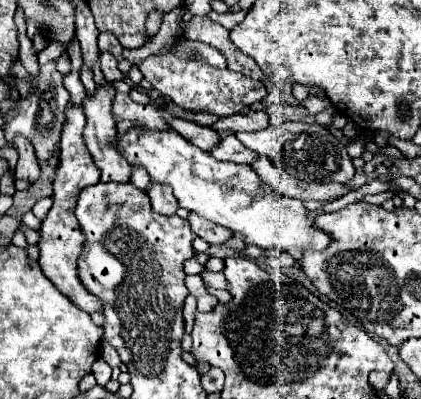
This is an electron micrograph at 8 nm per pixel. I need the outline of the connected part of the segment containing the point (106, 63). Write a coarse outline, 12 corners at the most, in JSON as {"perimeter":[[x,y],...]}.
{"perimeter":[[110,52],[100,54],[100,68],[110,84],[124,78]]}

